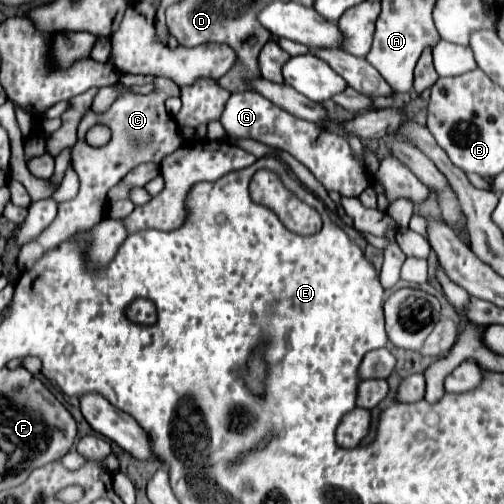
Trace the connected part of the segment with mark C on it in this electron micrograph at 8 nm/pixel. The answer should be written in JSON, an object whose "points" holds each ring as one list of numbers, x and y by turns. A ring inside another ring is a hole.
{"points":[[156,77,156,89,148,95,136,95,132,91,128,91,120,81,114,83,114,87,118,87,118,99,112,103,112,107,104,113,104,115,96,115,94,111,88,111,84,115,84,119,80,121,78,127,78,141,72,147,72,167,76,169,78,177,80,177,80,193,76,199,68,201,68,203,60,203,58,205,58,215,56,219,50,223,50,227,46,227,36,239,28,241,18,255,18,269,26,271,30,269,36,259,40,259,46,251,58,247,62,241,66,241,74,231,86,231,90,227,94,227,96,223,102,221,104,215,104,205,106,205,106,193,120,183,134,167,142,165,142,163,158,163,164,159,164,155,176,151,180,147,180,135,178,135,178,127,174,117,164,109,164,101,172,95,180,97,179,87,170,79,158,79],[94,125,106,125,112,133,110,141,104,147,90,147,86,143,86,133,88,129,92,129]]}

